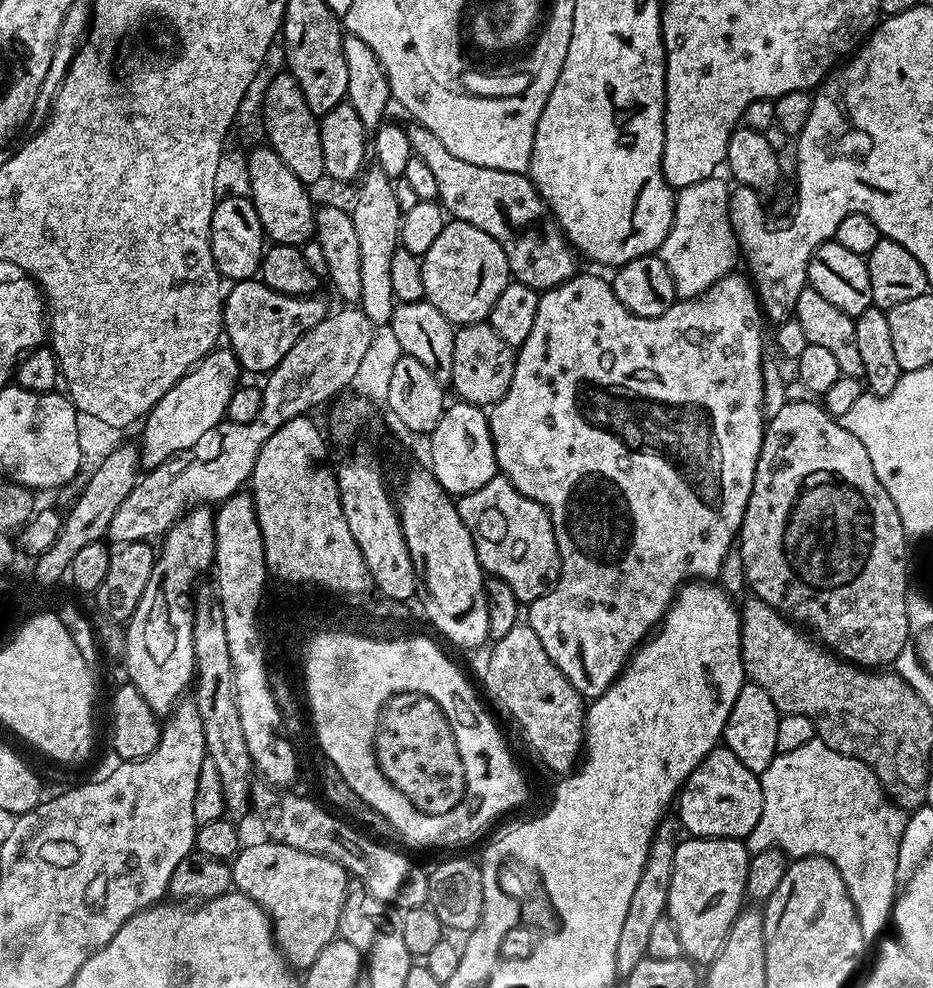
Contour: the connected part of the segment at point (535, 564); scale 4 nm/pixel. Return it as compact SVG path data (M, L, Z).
M493 478L456 504L456 513L470 534L480 574L502 586L512 604L529 604L556 582L560 551L550 518L538 506L516 495L503 480Z

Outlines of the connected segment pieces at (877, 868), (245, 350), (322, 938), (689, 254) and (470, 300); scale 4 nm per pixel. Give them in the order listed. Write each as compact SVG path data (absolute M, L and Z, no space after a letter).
M813 742L793 752L787 752L784 756L773 756L770 763L758 773L758 779L760 812L754 826L746 833L749 849L762 847L773 838L783 838L793 849L824 852L844 875L844 881L860 915L865 945L879 944L896 899L898 850L904 837L906 816L884 793L876 769L864 760L843 756L830 750L825 744Z
M259 279L224 284L220 289L220 334L223 347L232 354L231 363L240 368L268 368L279 365L304 332L305 310L292 303Z
M267 839L261 844L250 845L235 857L235 883L270 905L283 939L289 945L292 943L301 952L301 957L313 956L333 939L349 869L340 857L330 852Z
M709 178L679 185L676 221L672 237L668 239L666 255L681 289L703 288L716 276L733 271L737 267L738 237L732 233L732 224L728 221L729 185L725 184L720 178Z
M455 218L445 223L442 234L438 234L434 246L426 250L419 266L427 307L456 328L485 323L490 310L494 310L498 294L502 294L502 286L510 279L508 259L502 254L502 246L498 246L482 226Z

